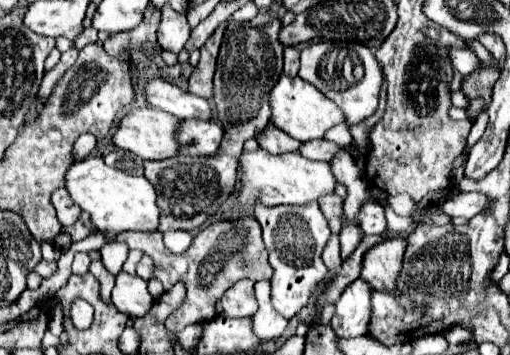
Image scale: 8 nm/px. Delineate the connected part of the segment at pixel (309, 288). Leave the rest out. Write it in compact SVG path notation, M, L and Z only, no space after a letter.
M255 206L253 214L263 228L263 242L269 252L269 264L273 268L273 308L283 318L291 318L309 302L309 298L327 278L321 252L331 238L329 224L319 206Z

